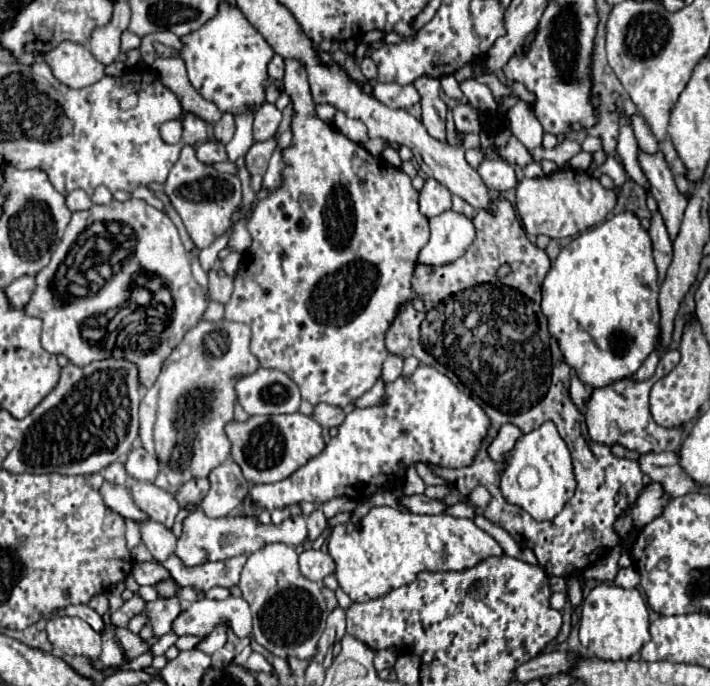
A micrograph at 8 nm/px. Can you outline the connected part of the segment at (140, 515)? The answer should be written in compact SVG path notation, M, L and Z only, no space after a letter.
M104 481L102 487L100 487L100 495L102 495L106 507L112 509L114 513L122 515L124 519L130 519L130 521L136 521L136 523L144 523L144 521L150 519L144 511L140 511L136 507L136 503L132 501L132 495L128 495L128 489L124 485Z

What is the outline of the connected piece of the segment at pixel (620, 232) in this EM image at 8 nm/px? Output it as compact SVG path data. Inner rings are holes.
M632 211L618 213L602 225L584 231L560 251L542 285L542 313L548 319L550 335L558 339L566 363L578 371L582 383L604 387L616 379L632 377L644 359L660 347L658 293L652 239Z

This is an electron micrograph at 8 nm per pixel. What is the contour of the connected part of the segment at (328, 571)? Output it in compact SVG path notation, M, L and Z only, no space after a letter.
M308 549L308 551L300 553L300 571L304 577L318 583L326 575L332 575L336 571L336 563L328 553Z

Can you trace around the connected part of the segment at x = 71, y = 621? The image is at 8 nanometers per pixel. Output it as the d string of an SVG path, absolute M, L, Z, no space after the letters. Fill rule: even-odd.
M52 617L46 625L50 643L66 655L86 655L92 659L100 657L102 637L80 617Z

